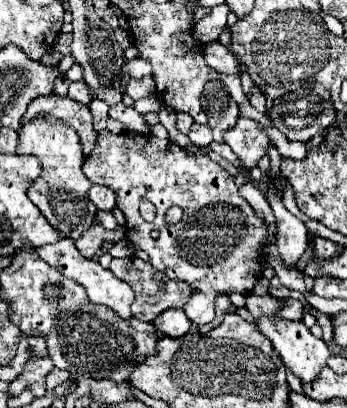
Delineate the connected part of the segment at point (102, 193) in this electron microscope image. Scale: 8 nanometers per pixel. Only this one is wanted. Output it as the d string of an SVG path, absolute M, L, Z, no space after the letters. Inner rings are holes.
M92 185L88 191L88 197L100 211L112 211L116 207L116 193L110 187Z

